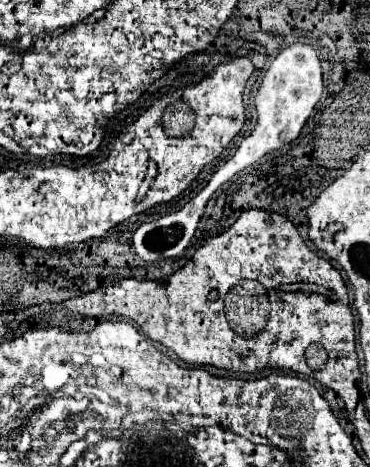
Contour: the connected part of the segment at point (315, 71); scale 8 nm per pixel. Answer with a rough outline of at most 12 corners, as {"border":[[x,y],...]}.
{"border":[[293,43],[255,97],[255,131],[225,163],[242,171],[299,137],[323,93],[321,61]]}

